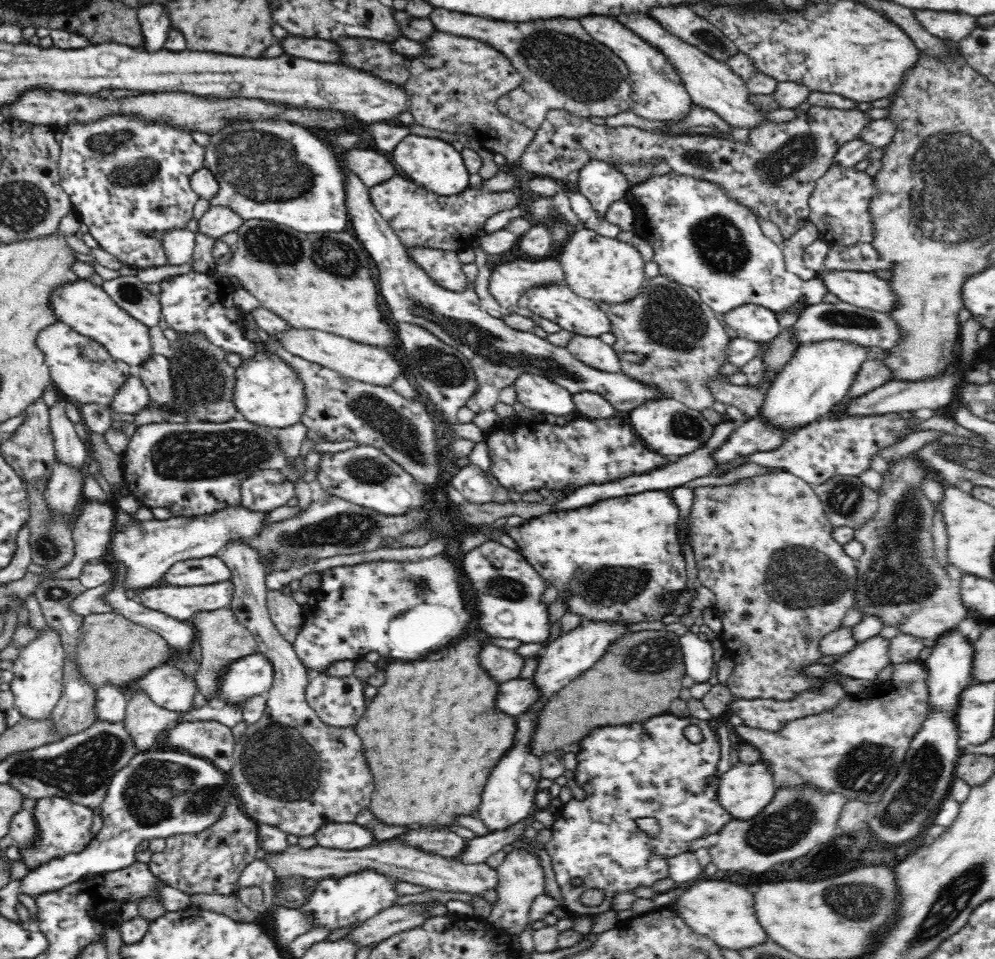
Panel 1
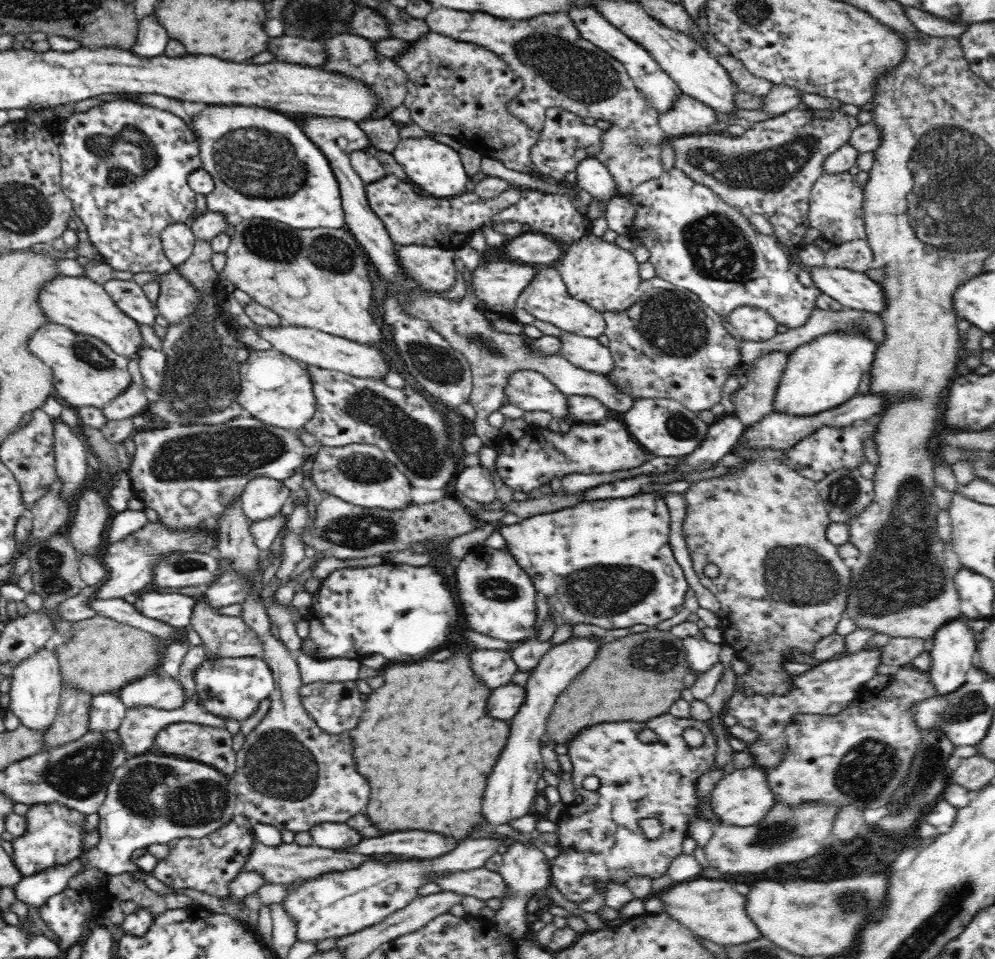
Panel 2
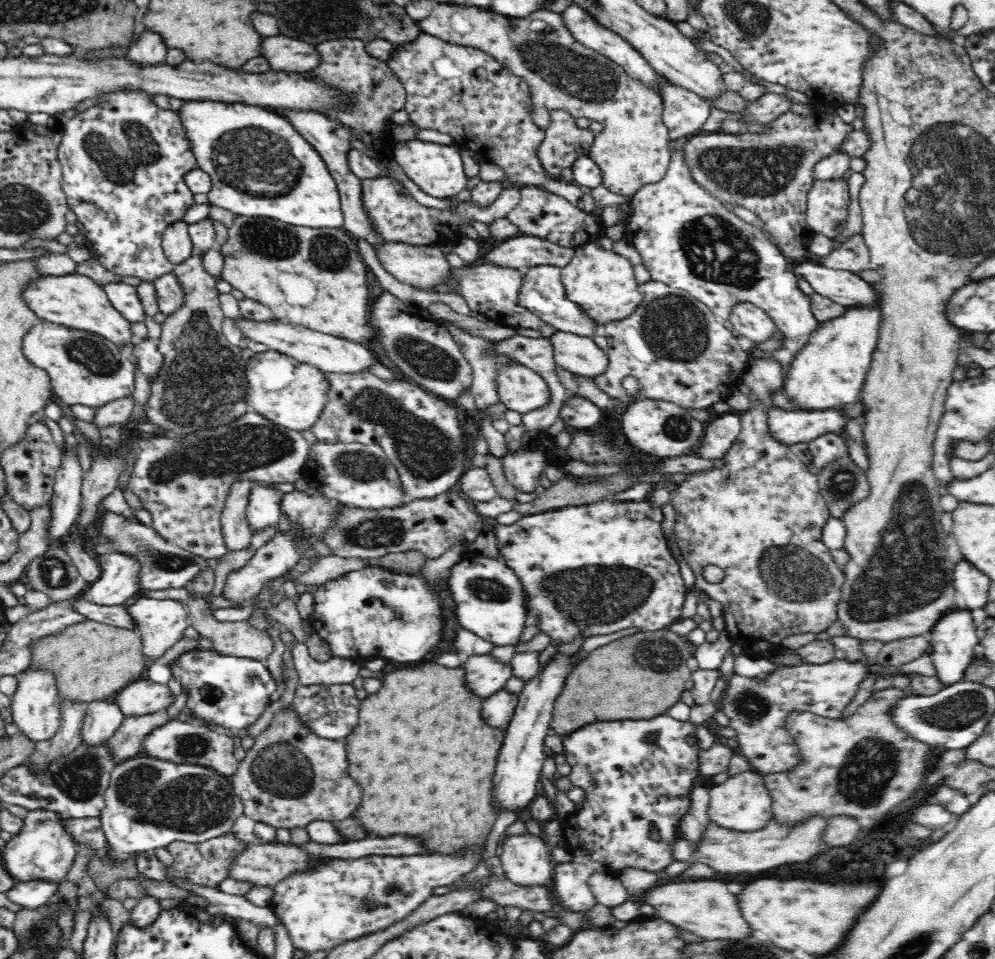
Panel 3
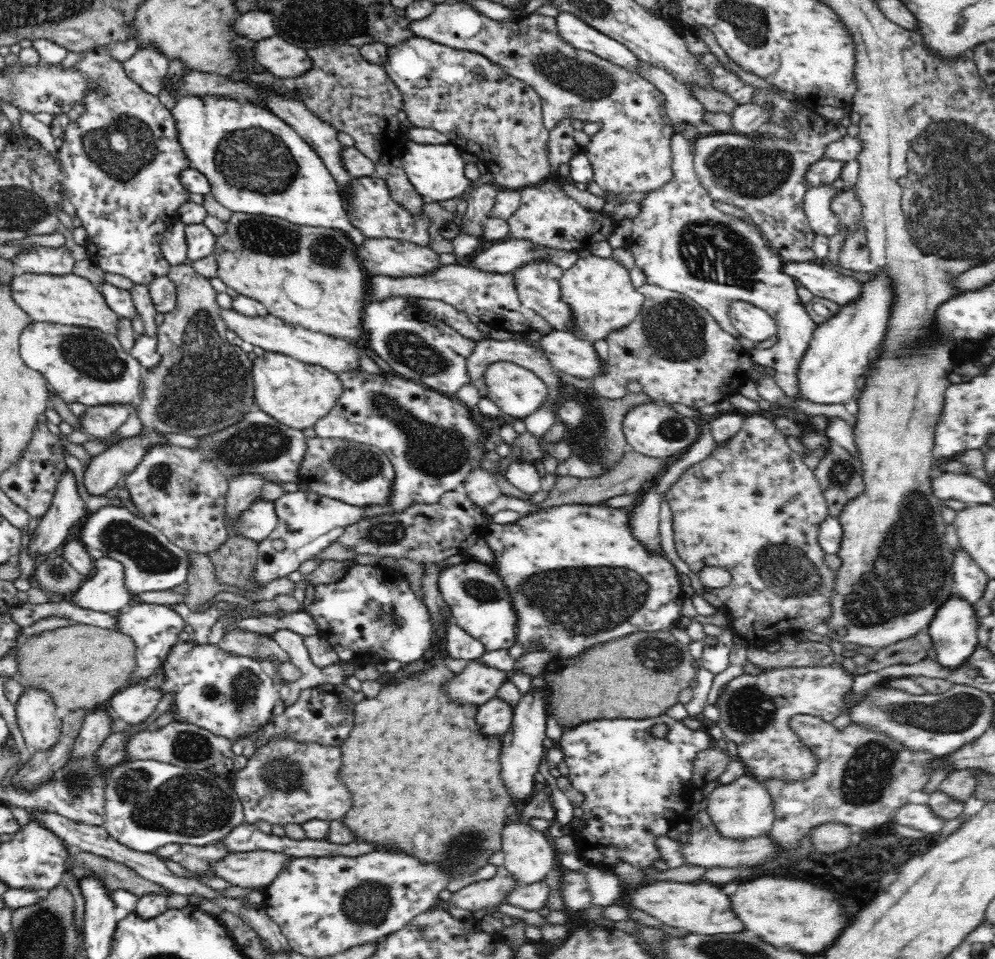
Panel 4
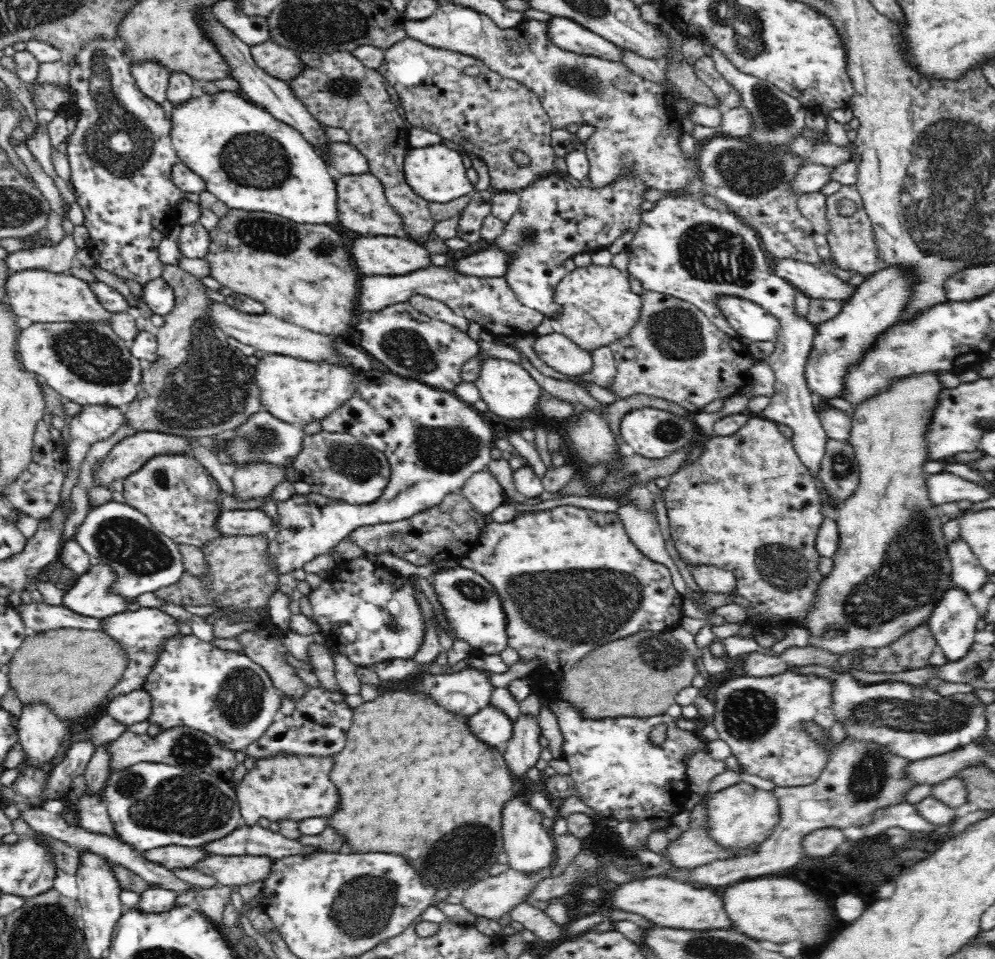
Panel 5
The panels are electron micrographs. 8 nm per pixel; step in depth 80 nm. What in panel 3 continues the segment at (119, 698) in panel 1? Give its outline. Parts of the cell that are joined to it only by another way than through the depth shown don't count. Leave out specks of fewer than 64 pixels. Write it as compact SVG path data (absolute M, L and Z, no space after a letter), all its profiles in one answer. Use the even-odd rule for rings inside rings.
M113 699L91 702L83 720L80 735L82 745L90 747L104 744L122 724L124 715Z

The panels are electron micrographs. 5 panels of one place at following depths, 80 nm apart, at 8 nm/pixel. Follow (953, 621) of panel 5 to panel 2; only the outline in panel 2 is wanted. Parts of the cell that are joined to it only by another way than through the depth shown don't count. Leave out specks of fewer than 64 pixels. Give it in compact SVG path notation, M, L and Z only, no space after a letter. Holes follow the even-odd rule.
M962 616L958 620L950 624L946 624L937 632L933 639L934 646L928 652L927 673L934 687L937 696L954 695L959 688L966 684L966 676L968 670L973 667L974 652L976 652L976 642L978 634L974 633L970 627L966 625L966 619Z

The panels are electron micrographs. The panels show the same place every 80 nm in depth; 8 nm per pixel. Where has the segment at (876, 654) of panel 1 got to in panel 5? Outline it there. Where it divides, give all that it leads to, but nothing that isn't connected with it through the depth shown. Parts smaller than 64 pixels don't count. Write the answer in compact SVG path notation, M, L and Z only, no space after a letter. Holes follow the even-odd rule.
M792 671L767 677L738 676L718 686L713 697L713 725L718 731L718 738L730 745L732 755L741 766L741 772L772 780L775 786L780 787L809 785L818 780L827 763L827 754L823 746L812 744L807 724L814 723L820 727L820 731L826 733L835 724L832 713L832 684L828 680Z

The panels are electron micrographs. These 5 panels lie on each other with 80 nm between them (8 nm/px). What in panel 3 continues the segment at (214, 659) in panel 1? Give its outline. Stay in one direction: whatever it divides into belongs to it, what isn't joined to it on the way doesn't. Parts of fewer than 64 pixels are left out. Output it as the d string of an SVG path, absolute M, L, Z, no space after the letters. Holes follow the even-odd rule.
M209 563L200 574L196 574L190 582L183 586L189 594L188 599L184 601L184 605L192 616L192 626L203 638L211 638L214 644L213 649L221 652L224 656L246 657L259 661L266 660L276 648L275 641L267 632L260 632L246 621L218 622L210 613L206 597L211 594L216 582L214 571Z

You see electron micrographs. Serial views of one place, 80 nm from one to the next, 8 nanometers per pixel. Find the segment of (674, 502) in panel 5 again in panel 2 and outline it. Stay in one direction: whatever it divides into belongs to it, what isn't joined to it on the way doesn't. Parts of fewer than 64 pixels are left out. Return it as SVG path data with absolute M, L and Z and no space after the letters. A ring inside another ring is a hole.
M783 349L767 352L764 357L750 364L748 383L742 387L735 385L730 401L734 404L734 416L745 428L773 412L772 400L785 372L789 353ZM766 448L766 450L740 450L736 456L746 457L746 459L752 461L752 464L747 464L746 462L742 466L732 467L724 475L692 483L686 492L683 493L688 503L682 526L683 537L693 562L693 569L699 581L714 594L721 604L721 609L717 615L720 617L720 629L723 631L724 638L722 645L734 648L735 656L742 660L746 664L746 668L748 668L746 674L736 673L736 690L748 697L756 695L787 696L794 690L795 680L792 679L792 675L788 673L784 664L794 662L796 660L796 654L798 656L812 658L816 644L826 636L833 634L836 626L838 626L838 622L840 622L840 618L844 616L844 610L848 604L848 594L852 590L851 562L844 560L838 554L836 545L831 540L828 540L827 530L831 524L831 520L828 517L826 506L820 501L815 485L816 482L812 482L796 474L791 468L784 466L781 460L779 460L781 451L778 450L770 450L769 448ZM708 564L717 567L716 576L711 577L707 575L706 568Z

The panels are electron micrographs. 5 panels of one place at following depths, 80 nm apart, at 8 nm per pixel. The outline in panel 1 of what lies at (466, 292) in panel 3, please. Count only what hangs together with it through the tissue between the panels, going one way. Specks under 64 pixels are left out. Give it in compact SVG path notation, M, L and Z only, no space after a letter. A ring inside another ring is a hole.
M513 256L512 258L507 258L493 264L491 271L488 290L501 307L508 309L511 313L532 317L532 319L536 321L536 325L540 326L547 334L560 332L560 330L563 329L560 325L551 320L540 315L531 314L528 308L518 304L522 294L526 294L526 292L532 290L532 288L538 288L538 286L554 286L554 284L566 284L566 275L564 275L562 261L560 261L560 259L550 257L548 259L530 261L528 258Z

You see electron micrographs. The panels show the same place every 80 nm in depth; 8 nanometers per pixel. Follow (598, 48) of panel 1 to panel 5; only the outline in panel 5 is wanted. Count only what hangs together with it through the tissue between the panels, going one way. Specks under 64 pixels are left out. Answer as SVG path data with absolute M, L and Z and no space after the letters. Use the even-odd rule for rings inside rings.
M446 4L440 6L434 16L425 20L407 20L402 25L402 31L406 31L408 38L422 41L432 47L452 49L452 52L476 57L500 76L526 85L538 95L553 129L564 129L565 125L570 123L576 124L578 128L586 124L593 126L594 132L584 143L584 152L589 161L587 178L593 186L608 187L608 184L614 182L619 175L623 175L624 171L632 171L636 179L643 180L649 188L656 190L679 189L688 184L688 180L700 179L701 172L697 171L696 156L688 156L688 153L684 153L679 146L680 136L684 133L680 124L682 116L676 113L673 95L663 83L638 76L623 62L561 49L548 39L547 25L548 22L532 20L532 22L522 22L522 26L518 28L500 30L484 14L474 12L470 8Z

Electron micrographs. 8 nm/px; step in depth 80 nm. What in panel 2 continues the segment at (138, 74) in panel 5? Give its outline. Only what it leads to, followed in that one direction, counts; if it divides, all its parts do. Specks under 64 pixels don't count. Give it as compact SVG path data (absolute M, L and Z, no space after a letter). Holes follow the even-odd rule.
M148 14L139 22L136 44L130 49L140 56L158 56L165 52L169 36L156 14Z

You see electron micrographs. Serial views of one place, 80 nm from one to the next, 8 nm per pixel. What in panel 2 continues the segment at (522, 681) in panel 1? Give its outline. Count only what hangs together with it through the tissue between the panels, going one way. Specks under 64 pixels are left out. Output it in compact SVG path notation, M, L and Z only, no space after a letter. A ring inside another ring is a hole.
M511 681L494 689L492 700L488 702L488 712L492 712L492 716L496 716L496 718L510 721L524 706L526 696L528 696L526 685L516 684Z

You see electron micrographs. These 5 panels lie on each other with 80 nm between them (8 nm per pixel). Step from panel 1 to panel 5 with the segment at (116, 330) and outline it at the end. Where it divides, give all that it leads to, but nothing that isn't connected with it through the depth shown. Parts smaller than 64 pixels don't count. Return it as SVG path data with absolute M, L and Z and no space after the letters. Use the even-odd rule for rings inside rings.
M26 269L12 272L4 291L12 312L20 318L29 318L34 323L51 322L109 322L111 312L104 309L91 285L68 273L48 272L40 269Z

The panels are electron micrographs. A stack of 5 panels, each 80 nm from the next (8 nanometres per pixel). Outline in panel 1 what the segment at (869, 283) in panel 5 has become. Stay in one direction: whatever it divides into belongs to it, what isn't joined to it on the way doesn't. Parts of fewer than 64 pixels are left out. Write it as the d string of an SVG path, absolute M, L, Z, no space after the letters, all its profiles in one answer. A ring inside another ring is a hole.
M826 340L801 344L794 357L772 379L768 386L757 418L774 431L795 431L826 416L832 406L842 402L844 394L855 382L860 367L870 357L865 346L858 346L842 340Z

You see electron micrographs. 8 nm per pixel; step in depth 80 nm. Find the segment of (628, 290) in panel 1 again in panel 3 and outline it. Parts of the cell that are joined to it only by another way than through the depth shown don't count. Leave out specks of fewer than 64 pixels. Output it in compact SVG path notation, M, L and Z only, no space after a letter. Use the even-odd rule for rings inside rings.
M584 243L576 246L575 256L572 261L564 268L561 268L561 281L566 293L566 299L574 301L592 321L596 321L596 328L601 330L610 321L625 319L630 316L643 300L643 293L640 285L636 283L632 264L624 256L612 256L612 254L614 252L606 252L602 248L596 248L596 244Z

